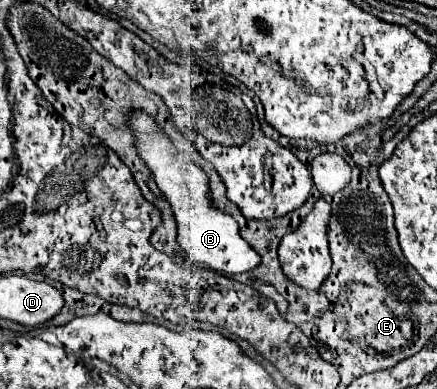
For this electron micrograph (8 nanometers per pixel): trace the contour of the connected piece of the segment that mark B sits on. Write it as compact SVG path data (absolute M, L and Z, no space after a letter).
M135 114L131 118L131 128L135 132L139 156L143 158L143 162L147 162L159 190L173 208L179 226L179 244L189 254L189 258L223 274L239 274L255 268L259 264L259 254L239 236L237 222L225 212L219 212L211 206L211 200L207 198L205 172L197 164L193 164L183 152L175 150L169 138L159 130L159 126L155 126L155 122L147 114Z

